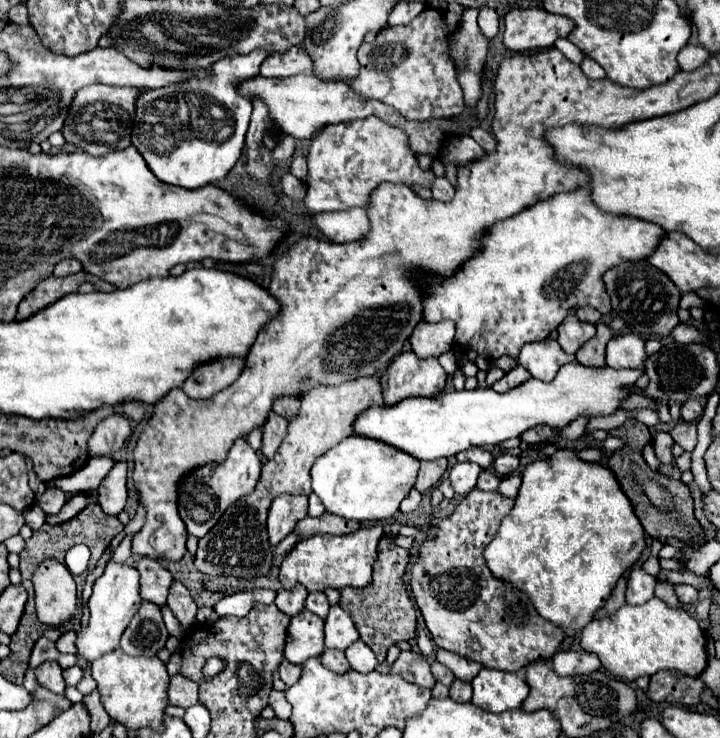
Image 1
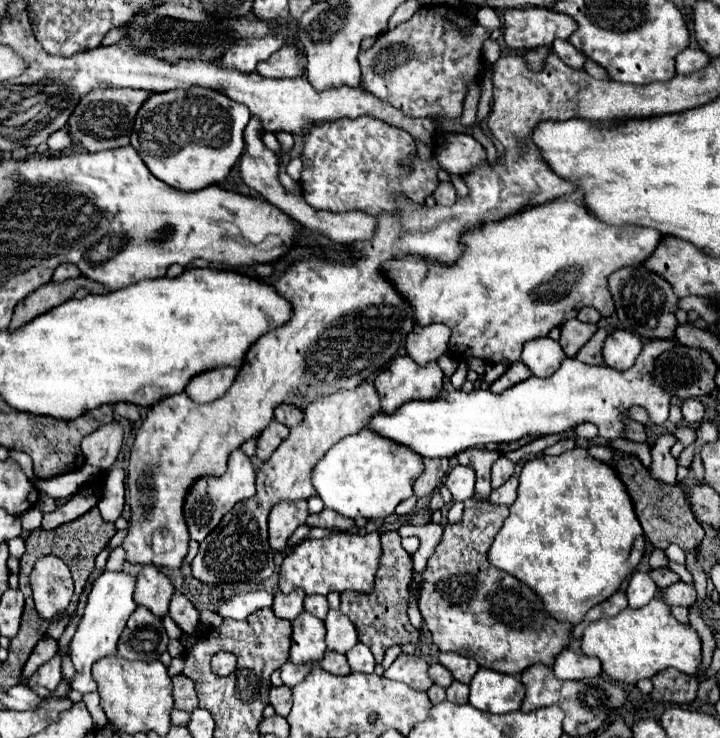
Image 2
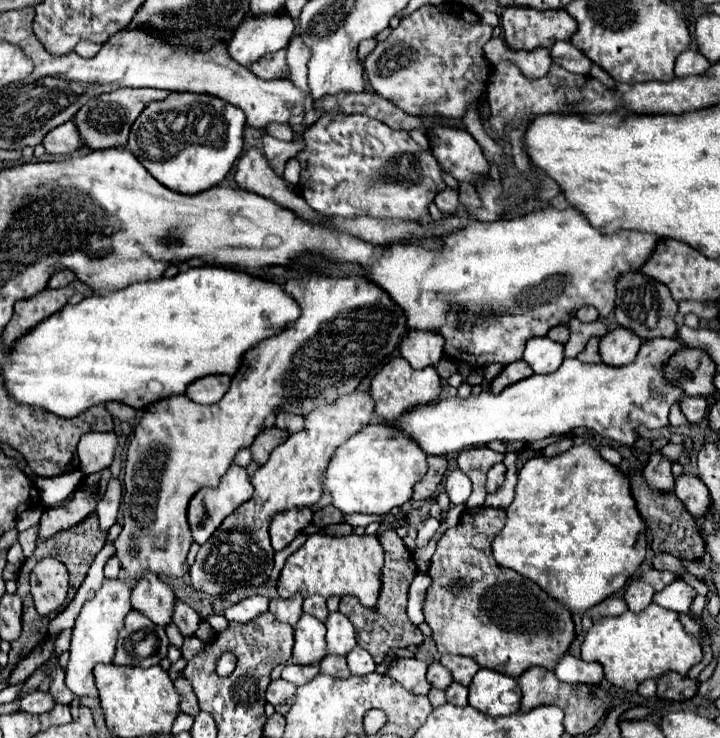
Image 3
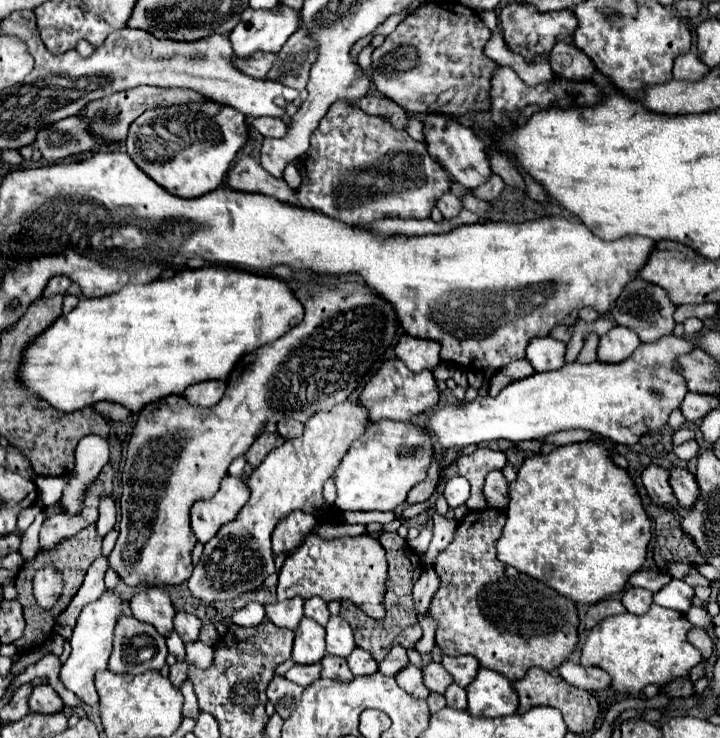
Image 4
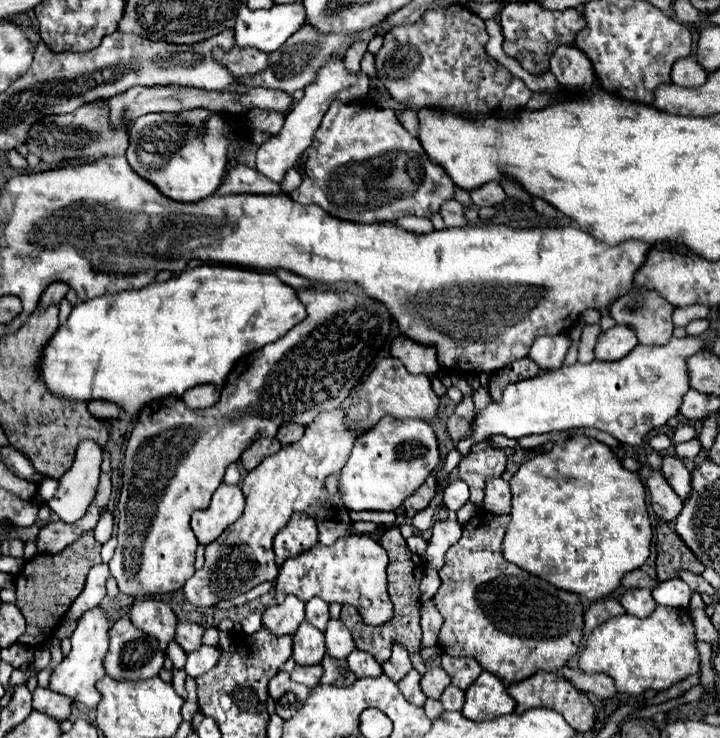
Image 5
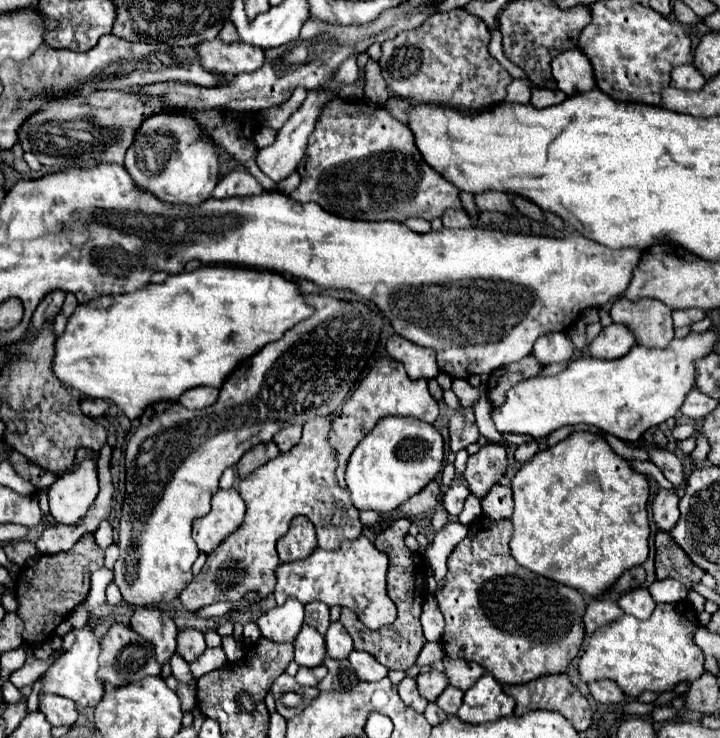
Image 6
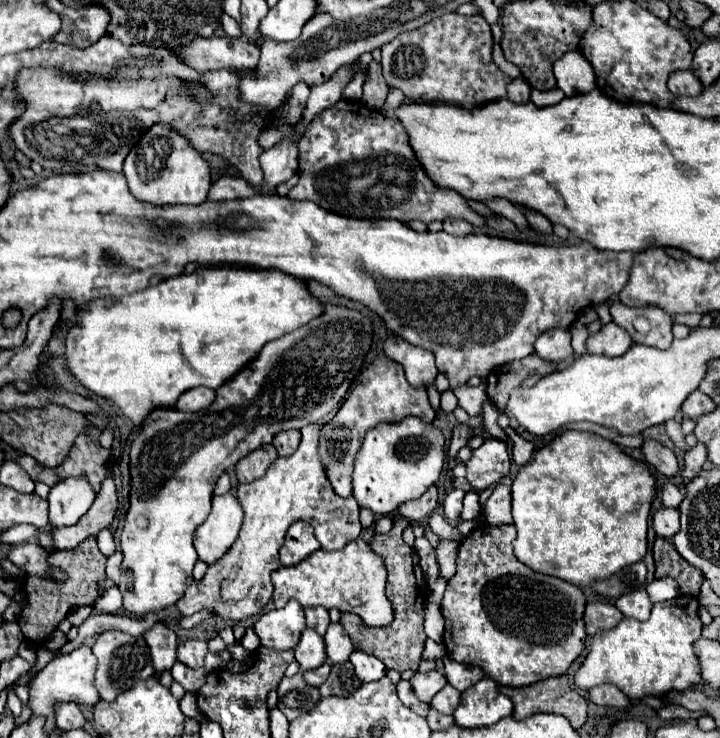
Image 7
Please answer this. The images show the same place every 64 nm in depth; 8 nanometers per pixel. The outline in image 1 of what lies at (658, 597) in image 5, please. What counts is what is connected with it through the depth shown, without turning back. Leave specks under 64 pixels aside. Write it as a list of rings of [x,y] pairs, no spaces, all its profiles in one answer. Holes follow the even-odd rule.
[[[688,584],[674,586],[674,592],[682,604],[694,604],[698,600],[698,590],[694,586],[688,586]]]

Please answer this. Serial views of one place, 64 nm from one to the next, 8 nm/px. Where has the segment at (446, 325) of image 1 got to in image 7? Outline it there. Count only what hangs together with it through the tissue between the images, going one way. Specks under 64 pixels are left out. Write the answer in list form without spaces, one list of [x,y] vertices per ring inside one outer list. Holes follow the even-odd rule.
[[[388,336],[384,342],[384,354],[398,362],[404,372],[406,380],[414,388],[432,388],[434,380],[438,376],[434,354],[430,350],[424,350],[420,346],[414,346],[400,336]]]

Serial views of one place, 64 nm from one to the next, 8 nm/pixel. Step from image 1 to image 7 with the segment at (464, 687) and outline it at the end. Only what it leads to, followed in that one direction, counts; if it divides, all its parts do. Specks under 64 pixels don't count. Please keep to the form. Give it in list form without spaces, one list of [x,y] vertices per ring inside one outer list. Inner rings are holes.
[[[446,684],[432,700],[430,706],[442,714],[452,714],[456,710],[456,706],[460,704],[460,692],[456,688],[452,688],[450,684]]]

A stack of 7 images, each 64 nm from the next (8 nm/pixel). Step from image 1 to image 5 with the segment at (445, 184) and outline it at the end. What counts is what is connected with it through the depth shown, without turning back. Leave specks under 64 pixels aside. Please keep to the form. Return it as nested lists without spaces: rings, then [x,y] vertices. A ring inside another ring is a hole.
[[[450,200],[446,202],[442,208],[440,208],[440,216],[444,218],[444,224],[450,228],[450,226],[466,226],[468,220],[464,216],[464,206],[456,200]]]

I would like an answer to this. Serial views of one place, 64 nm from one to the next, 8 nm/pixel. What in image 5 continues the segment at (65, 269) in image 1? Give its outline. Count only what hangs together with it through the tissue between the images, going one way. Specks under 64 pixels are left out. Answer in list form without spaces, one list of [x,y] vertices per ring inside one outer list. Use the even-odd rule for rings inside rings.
[[[54,282],[54,284],[50,284],[50,286],[44,290],[42,298],[40,298],[40,306],[48,308],[48,306],[52,306],[52,304],[60,304],[60,302],[64,300],[66,292],[68,292],[68,286],[66,286],[64,282]]]

